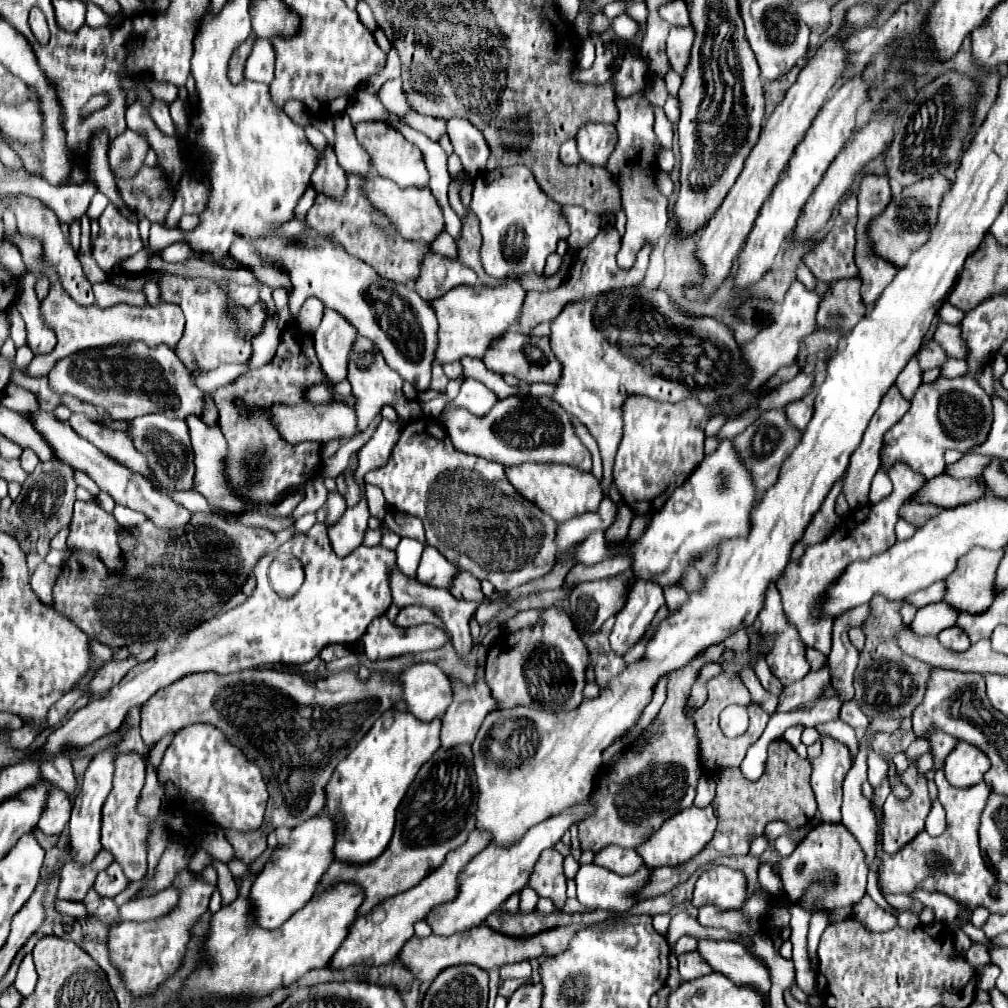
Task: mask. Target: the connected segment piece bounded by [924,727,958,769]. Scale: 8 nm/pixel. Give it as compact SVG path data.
M930 727L928 733L924 735L924 739L930 743L930 753L934 757L934 769L942 769L946 755L954 749L958 739L940 731L940 729L936 729L936 727Z

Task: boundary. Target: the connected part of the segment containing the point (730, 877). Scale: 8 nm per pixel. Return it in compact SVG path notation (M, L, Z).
M712 867L704 871L694 889L694 907L712 903L722 909L740 909L746 897L746 877L730 867Z

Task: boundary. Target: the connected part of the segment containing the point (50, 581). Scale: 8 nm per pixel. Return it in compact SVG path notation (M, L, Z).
M42 563L34 573L32 573L32 579L30 579L30 585L32 585L32 591L38 595L38 599L44 603L44 605L52 605L52 587L56 583L56 575L60 573L60 567L50 567L46 563Z

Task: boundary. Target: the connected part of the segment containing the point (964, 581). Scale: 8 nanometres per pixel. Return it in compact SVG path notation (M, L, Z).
M972 549L968 555L964 555L956 569L952 571L952 575L948 575L948 579L944 579L946 583L946 593L944 593L944 603L948 603L952 609L956 609L958 613L966 611L966 613L980 613L988 607L988 603L992 603L992 599L996 597L996 593L992 591L992 579L996 577L996 563L1000 559L1004 551L984 551L984 549Z

